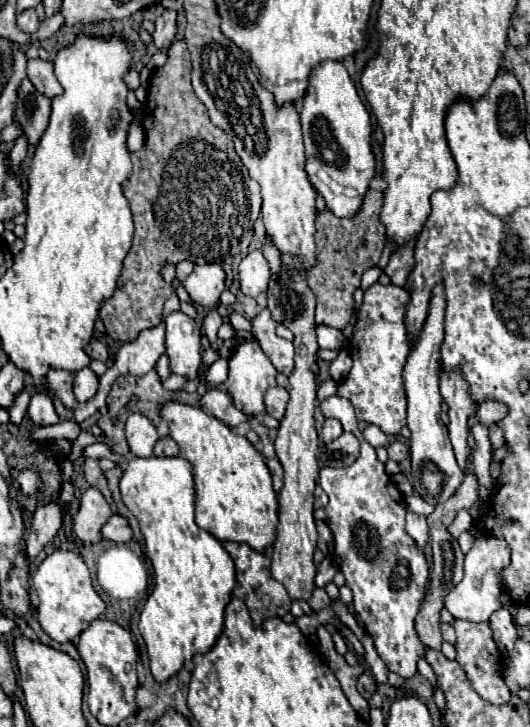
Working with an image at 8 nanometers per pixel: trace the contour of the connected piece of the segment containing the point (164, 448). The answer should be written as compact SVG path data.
M171 437L159 439L155 443L155 457L171 457L171 455L177 455L177 453L179 453L179 447Z

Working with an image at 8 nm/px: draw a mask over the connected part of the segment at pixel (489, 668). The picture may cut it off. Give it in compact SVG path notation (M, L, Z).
M457 619L453 623L457 631L457 663L465 669L467 679L471 681L471 687L491 705L503 705L509 699L509 689L505 685L505 679L501 675L499 663L501 663L501 651L493 641L493 633L489 629L489 623L471 623L471 621L461 621Z

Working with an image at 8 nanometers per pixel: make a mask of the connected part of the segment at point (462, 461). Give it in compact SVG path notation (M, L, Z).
M439 373L439 391L443 401L449 405L449 439L455 449L455 457L461 469L467 465L469 447L467 437L469 429L467 423L477 411L477 403L467 393L467 383L461 373Z

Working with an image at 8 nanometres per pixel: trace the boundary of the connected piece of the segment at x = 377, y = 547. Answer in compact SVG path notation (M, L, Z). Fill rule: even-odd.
M333 395L319 407L325 417L339 419L343 429L351 431L361 443L359 457L353 465L341 469L323 467L319 473L319 485L329 495L325 513L333 533L333 561L353 591L355 617L373 637L375 649L387 669L401 677L411 677L417 673L417 661L425 651L425 645L415 633L415 617L427 593L427 557L405 533L405 499L387 475L385 465L377 459L375 449L361 435L353 405Z

